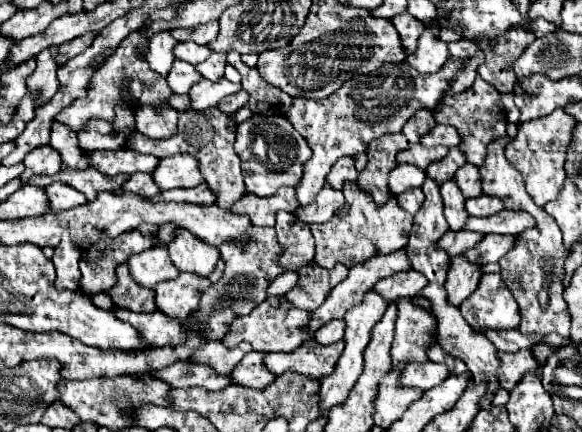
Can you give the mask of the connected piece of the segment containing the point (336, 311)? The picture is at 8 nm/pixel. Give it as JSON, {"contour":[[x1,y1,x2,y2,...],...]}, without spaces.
{"contour":[[405,250,387,254,387,256,373,256,371,260,367,260,367,262,363,262,363,264,357,264,357,266,349,268,347,278,345,278,341,284,337,284,337,286,329,292,329,296,325,298,325,302,323,302,317,310,311,312,309,332,315,332,319,326,323,326,325,322,329,322,329,320,333,320,333,318,343,318,345,312,347,312,349,308,361,304,365,292,369,292,369,290,375,286,377,280,387,278,387,276,393,276,393,274,397,274,399,270,409,270,409,268,411,268,411,264,409,264,409,260,407,260,407,256,405,256]]}

